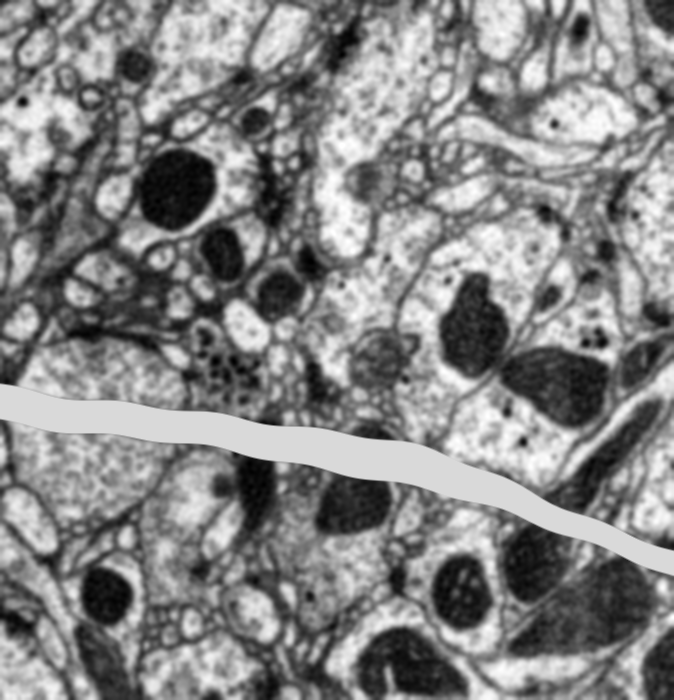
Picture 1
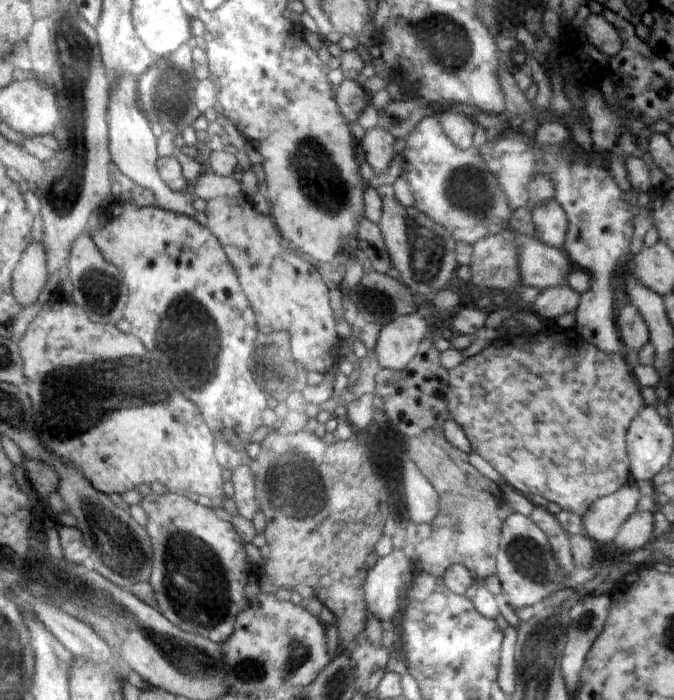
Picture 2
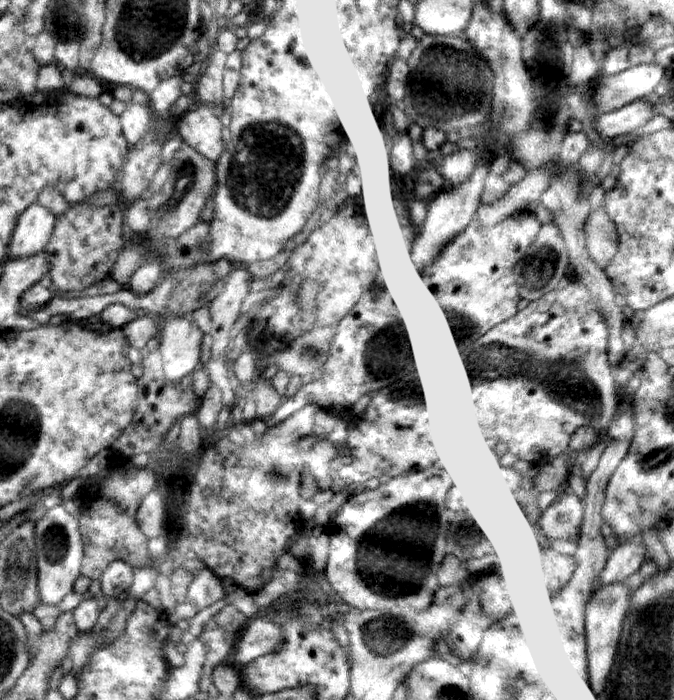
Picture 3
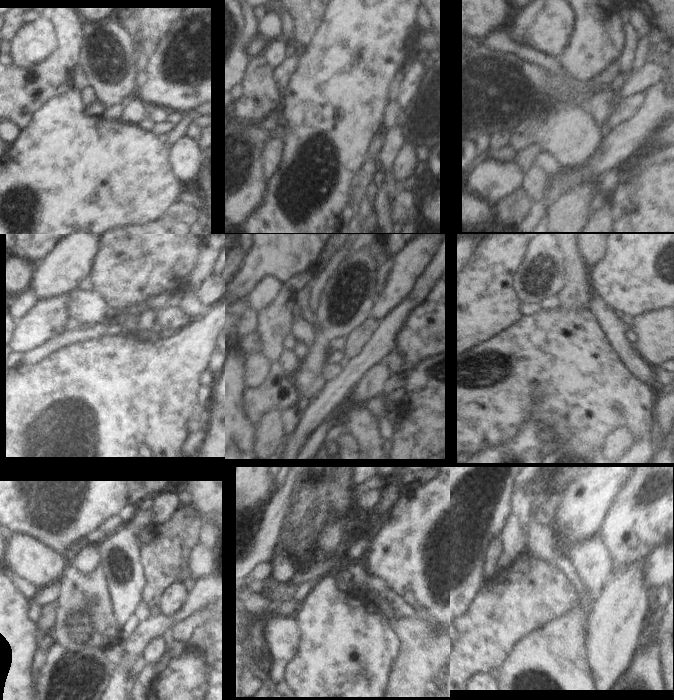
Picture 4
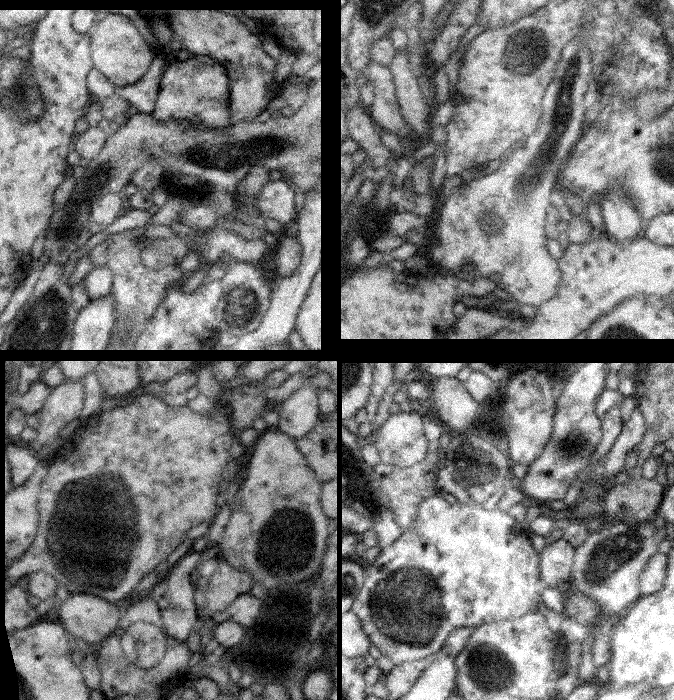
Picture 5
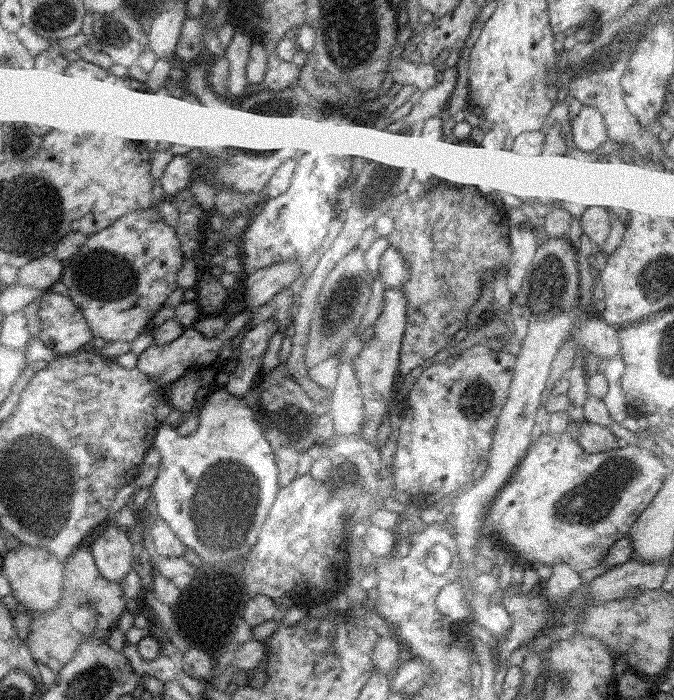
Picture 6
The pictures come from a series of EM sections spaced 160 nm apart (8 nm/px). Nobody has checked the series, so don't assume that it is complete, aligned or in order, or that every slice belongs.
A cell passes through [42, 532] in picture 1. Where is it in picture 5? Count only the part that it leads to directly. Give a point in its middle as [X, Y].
[91, 619]

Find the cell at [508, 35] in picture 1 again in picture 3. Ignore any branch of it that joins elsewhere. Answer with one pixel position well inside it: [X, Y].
[445, 4]

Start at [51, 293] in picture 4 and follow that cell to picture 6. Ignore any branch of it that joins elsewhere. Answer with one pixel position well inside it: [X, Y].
[14, 337]

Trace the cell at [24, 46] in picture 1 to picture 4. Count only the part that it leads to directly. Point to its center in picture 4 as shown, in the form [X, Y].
[35, 42]

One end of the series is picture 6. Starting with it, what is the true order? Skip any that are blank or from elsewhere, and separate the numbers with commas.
6, 5, 4, 3, 2, 1

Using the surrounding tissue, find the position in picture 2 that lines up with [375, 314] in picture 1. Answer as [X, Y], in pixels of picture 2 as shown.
[271, 321]

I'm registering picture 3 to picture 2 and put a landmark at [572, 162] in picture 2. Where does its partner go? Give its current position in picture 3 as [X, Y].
[21, 152]

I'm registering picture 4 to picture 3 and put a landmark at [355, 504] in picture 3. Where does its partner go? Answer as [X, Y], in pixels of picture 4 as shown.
[426, 489]

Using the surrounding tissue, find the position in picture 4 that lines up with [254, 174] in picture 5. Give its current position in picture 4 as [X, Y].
[586, 125]

